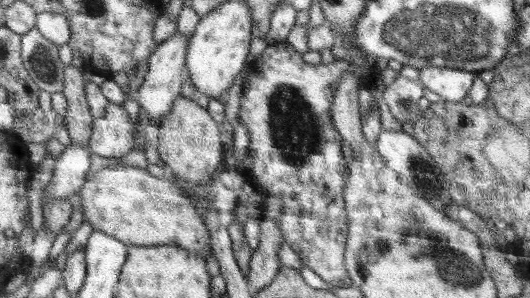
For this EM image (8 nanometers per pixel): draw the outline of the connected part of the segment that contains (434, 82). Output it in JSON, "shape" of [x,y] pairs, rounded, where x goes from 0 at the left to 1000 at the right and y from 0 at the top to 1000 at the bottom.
{"shape":[[[800,225],[791,232],[791,275],[821,309],[832,339],[872,346],[894,292],[896,248],[858,228]]]}

